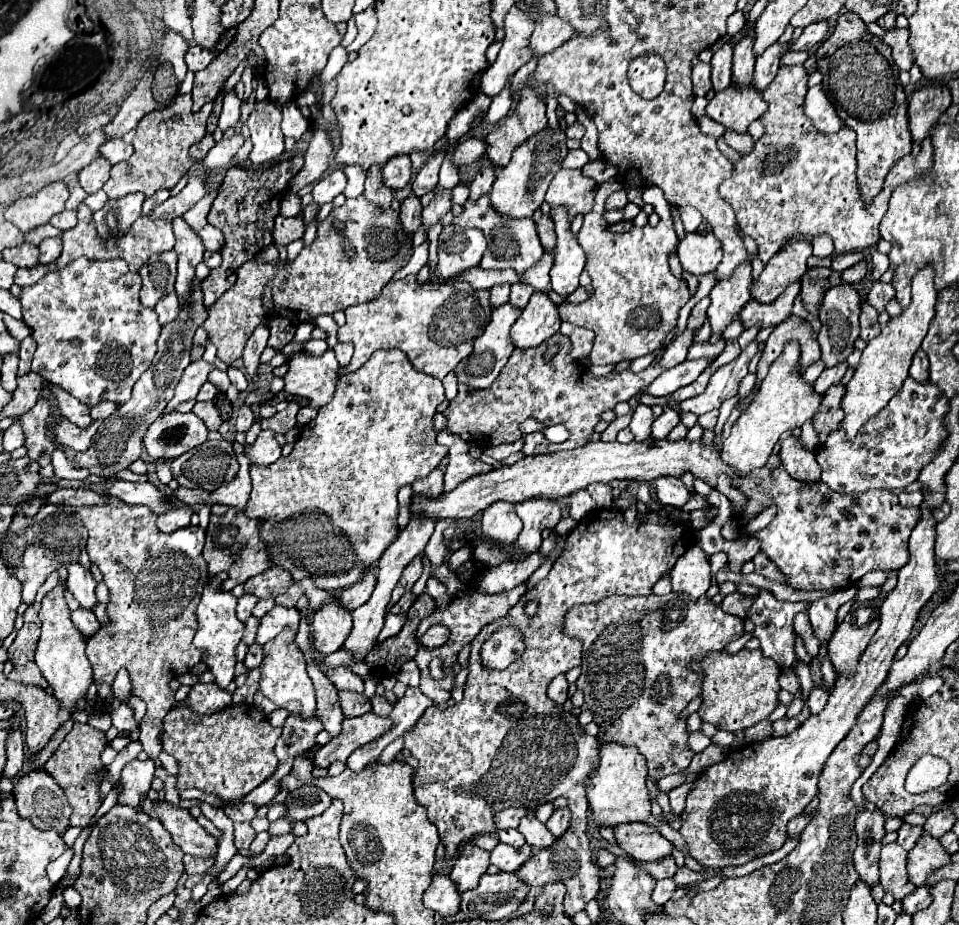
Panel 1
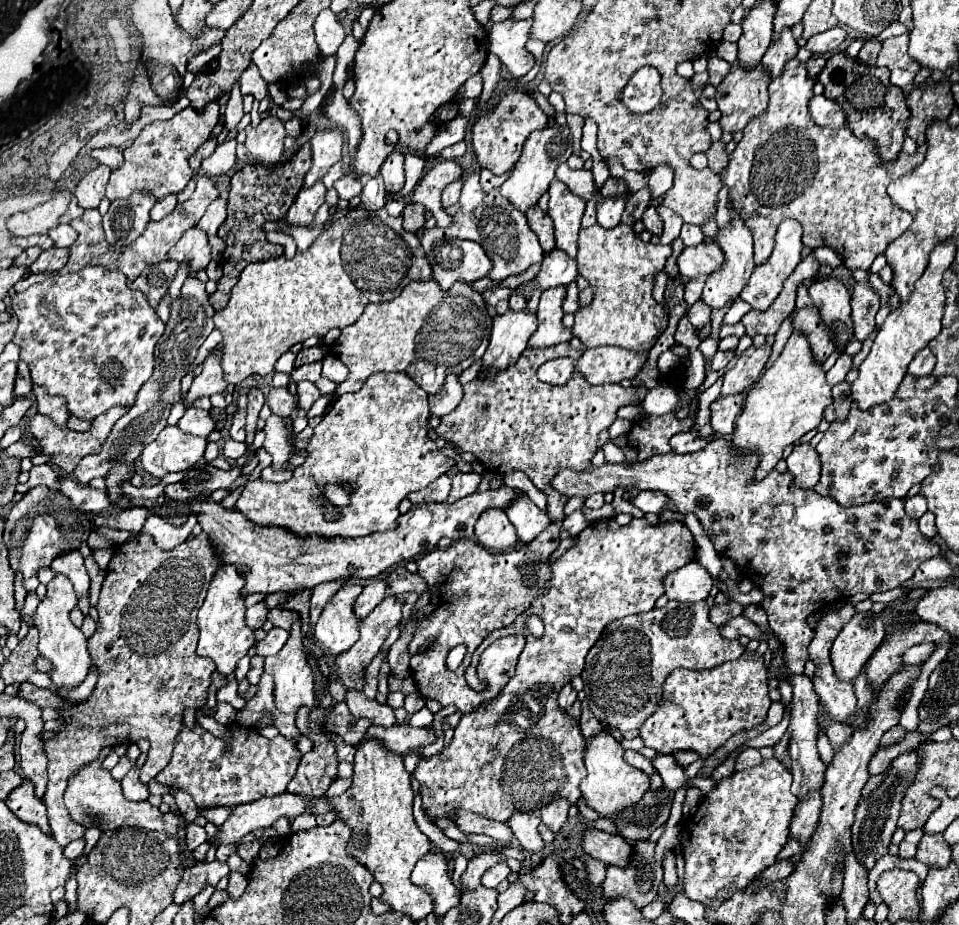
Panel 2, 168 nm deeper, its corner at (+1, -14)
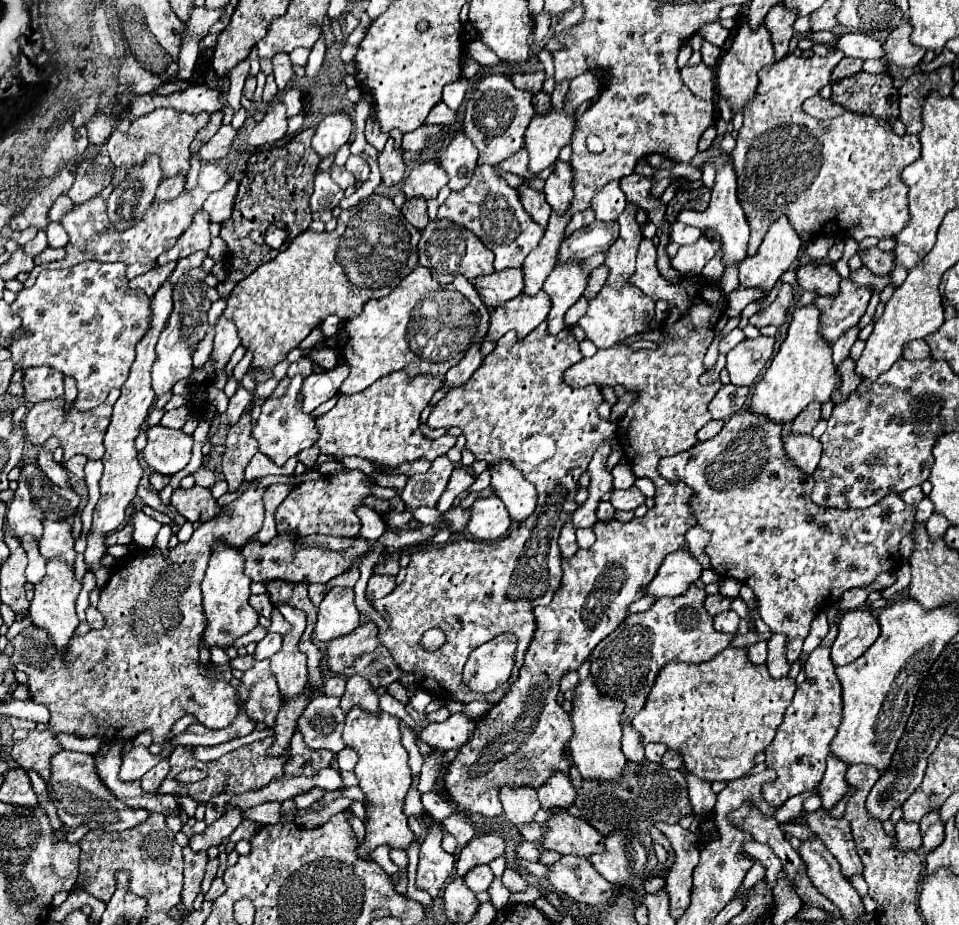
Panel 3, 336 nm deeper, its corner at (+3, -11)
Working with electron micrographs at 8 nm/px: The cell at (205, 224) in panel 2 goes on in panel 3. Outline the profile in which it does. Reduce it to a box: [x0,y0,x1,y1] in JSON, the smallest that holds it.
[203,173,243,223]

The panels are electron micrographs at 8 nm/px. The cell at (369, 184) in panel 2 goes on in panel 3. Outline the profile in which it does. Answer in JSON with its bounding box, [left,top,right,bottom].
[345,155,370,181]

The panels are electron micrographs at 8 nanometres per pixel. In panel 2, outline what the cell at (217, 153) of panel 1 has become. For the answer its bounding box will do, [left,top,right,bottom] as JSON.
[201,140,237,176]

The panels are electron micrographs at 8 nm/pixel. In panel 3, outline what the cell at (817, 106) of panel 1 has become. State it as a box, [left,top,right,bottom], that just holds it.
[803,95,845,119]

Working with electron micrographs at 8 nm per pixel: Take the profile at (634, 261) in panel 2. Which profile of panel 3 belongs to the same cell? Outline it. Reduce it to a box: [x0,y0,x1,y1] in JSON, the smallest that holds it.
[579,203,655,349]

